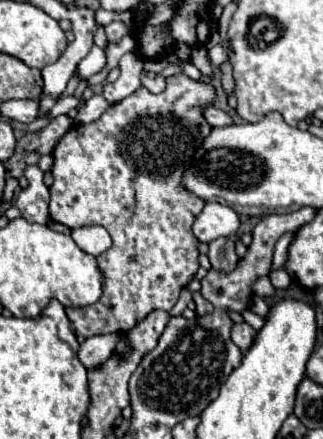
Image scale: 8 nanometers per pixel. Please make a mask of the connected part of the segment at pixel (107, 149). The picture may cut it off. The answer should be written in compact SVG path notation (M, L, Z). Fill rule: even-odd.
M184 73L166 79L166 91L154 95L148 89L138 89L124 101L112 105L98 121L72 127L54 149L54 183L50 187L50 217L70 229L84 225L100 225L112 237L112 247L98 257L98 269L104 277L104 293L94 305L68 307L66 315L78 341L100 333L128 333L154 309L170 311L178 301L180 291L194 279L198 269L198 241L192 235L192 223L202 211L204 201L182 189L180 179L188 169L196 147L210 133L202 109L216 99L210 83L192 81Z

